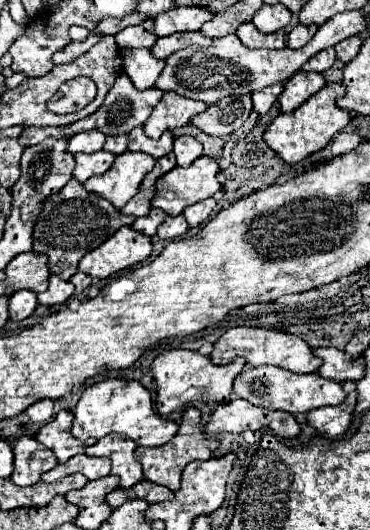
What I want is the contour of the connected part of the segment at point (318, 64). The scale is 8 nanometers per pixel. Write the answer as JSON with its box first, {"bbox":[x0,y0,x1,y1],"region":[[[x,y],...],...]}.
{"bbox":[302,48,336,74],"region":[[[326,48],[326,50],[318,52],[316,56],[312,56],[312,58],[302,66],[302,70],[304,70],[304,72],[318,72],[318,74],[322,74],[322,72],[326,72],[326,70],[334,64],[334,60],[336,60],[334,48]]]}

